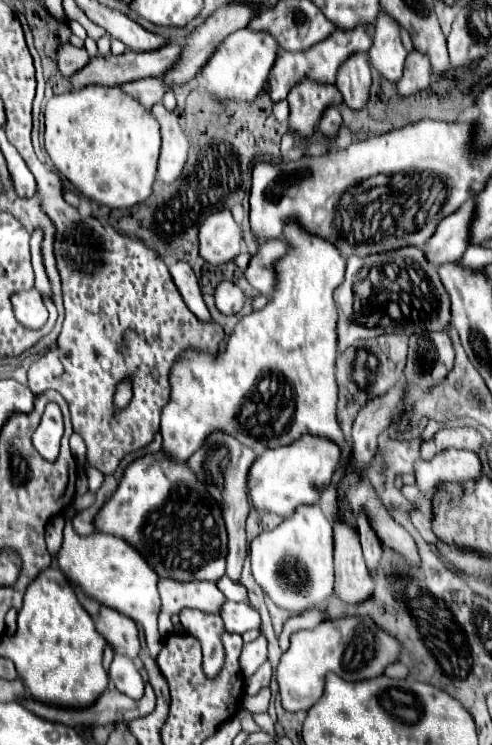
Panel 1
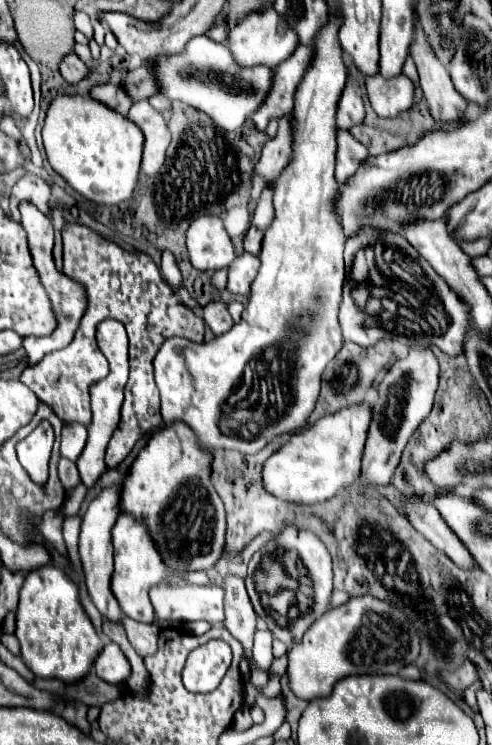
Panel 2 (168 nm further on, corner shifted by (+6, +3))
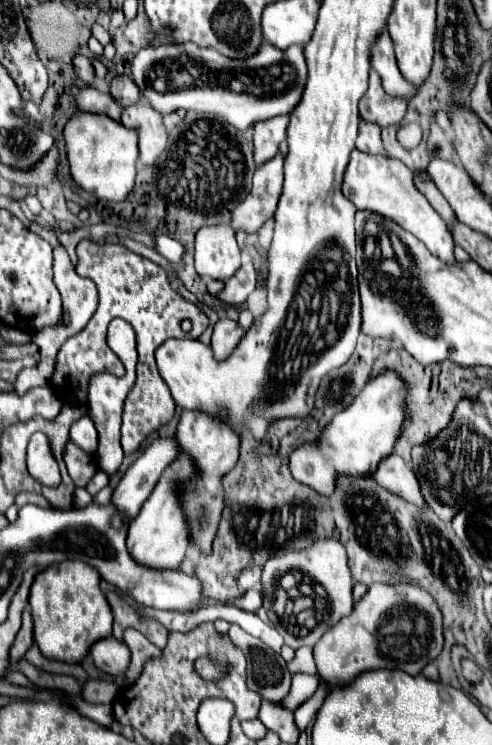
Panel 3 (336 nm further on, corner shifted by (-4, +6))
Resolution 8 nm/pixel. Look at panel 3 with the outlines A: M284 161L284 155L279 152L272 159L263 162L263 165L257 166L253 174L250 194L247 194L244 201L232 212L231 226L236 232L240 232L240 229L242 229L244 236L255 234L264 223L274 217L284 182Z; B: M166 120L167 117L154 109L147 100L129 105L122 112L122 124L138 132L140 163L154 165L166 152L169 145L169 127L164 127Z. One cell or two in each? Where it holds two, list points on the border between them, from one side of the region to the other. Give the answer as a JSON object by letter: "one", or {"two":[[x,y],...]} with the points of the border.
{"A":"one","B":"one"}

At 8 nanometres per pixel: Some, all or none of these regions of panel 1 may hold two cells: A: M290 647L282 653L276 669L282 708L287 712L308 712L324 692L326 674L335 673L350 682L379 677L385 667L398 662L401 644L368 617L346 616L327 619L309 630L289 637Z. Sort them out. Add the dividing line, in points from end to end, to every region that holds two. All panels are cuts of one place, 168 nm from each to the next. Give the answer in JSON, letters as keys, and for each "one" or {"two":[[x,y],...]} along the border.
{"A":"one"}

